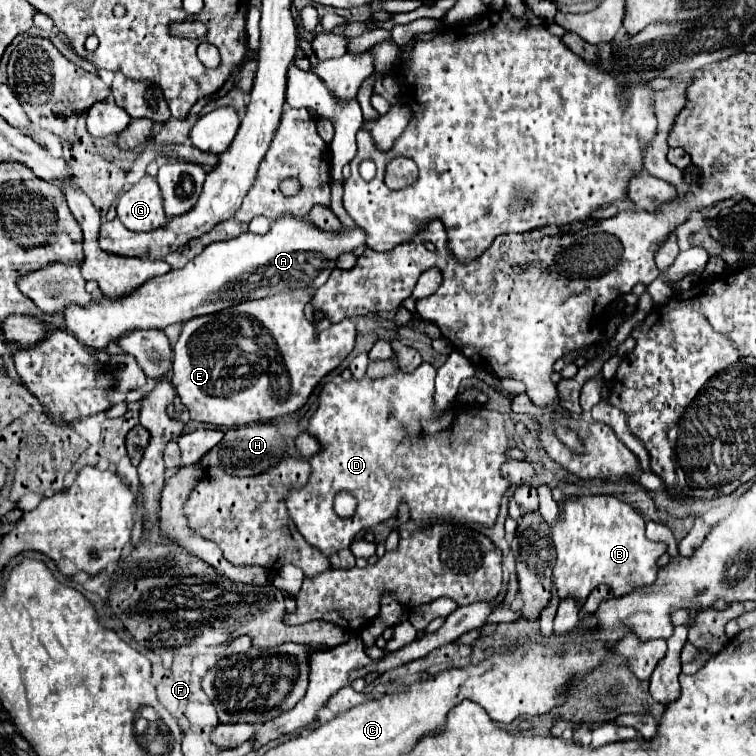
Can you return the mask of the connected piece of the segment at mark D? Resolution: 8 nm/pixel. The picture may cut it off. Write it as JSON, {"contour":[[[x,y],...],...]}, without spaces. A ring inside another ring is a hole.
{"contour":[[[421,363],[411,375],[397,371],[385,379],[375,381],[367,377],[363,377],[361,381],[345,381],[343,377],[335,377],[323,387],[319,395],[319,409],[309,421],[309,433],[319,439],[323,451],[309,459],[313,469],[309,483],[299,491],[291,491],[287,497],[287,509],[307,543],[317,547],[325,555],[347,549],[361,529],[375,527],[395,517],[401,499],[407,499],[407,503],[411,505],[411,517],[417,523],[445,519],[473,521],[487,527],[495,523],[499,501],[509,487],[509,481],[503,479],[499,471],[507,461],[505,451],[509,449],[505,419],[499,411],[493,411],[489,407],[463,407],[463,411],[453,407],[445,415],[435,417],[433,385],[433,365]],[[339,491],[349,491],[359,501],[355,515],[349,519],[341,519],[333,513],[333,499]]]}

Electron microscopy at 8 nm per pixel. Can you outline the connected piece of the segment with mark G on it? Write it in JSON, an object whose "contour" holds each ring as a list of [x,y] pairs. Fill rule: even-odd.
{"contour":[[[143,177],[137,185],[119,197],[117,205],[119,221],[133,233],[147,233],[161,229],[167,223],[159,185],[153,177]]]}

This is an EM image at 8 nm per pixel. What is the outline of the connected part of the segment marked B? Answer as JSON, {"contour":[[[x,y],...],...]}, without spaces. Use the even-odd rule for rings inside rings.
{"contour":[[[607,495],[569,499],[565,503],[563,515],[553,525],[553,543],[557,549],[553,581],[559,589],[559,597],[565,599],[567,593],[571,593],[579,601],[579,605],[583,605],[587,595],[601,583],[609,585],[613,589],[615,597],[621,597],[621,595],[633,591],[635,587],[651,585],[659,571],[657,559],[659,559],[659,555],[663,555],[667,551],[665,543],[653,543],[645,537],[645,519],[631,505],[627,505],[615,497],[607,497]]]}

